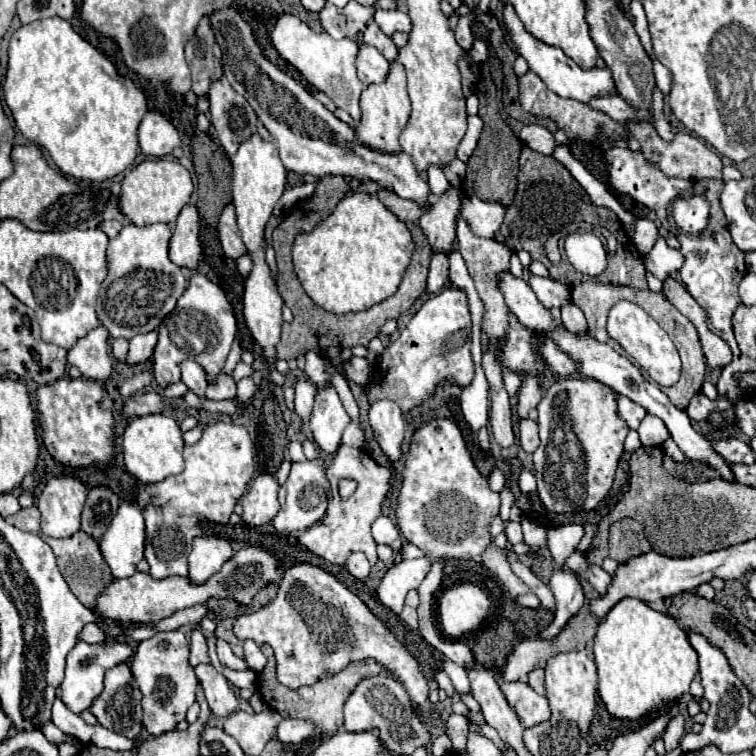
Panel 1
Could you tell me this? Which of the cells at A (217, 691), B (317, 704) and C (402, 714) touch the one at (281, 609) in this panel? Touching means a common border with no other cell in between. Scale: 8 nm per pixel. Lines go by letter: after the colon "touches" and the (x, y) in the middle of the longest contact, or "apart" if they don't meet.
A: apart
B: touches (320, 678)
C: touches (401, 684)

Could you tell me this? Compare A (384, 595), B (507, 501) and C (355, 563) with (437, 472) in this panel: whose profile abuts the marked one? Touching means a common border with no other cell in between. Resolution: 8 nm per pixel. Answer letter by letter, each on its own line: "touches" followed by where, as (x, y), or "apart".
A: touches (429, 558)
B: touches (500, 502)
C: apart

